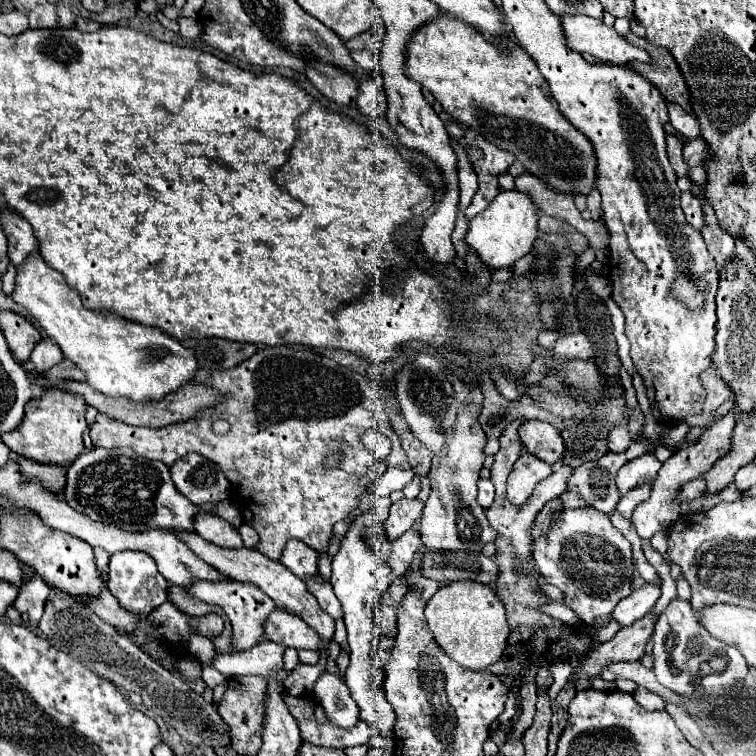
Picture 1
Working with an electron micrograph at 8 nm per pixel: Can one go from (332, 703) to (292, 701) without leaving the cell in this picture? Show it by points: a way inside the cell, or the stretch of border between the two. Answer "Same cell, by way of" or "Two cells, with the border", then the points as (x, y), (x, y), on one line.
Two cells, with the border (313, 693), (316, 700), (324, 708), (330, 722), (335, 723), (336, 726), (343, 729), (352, 729), (361, 719)

